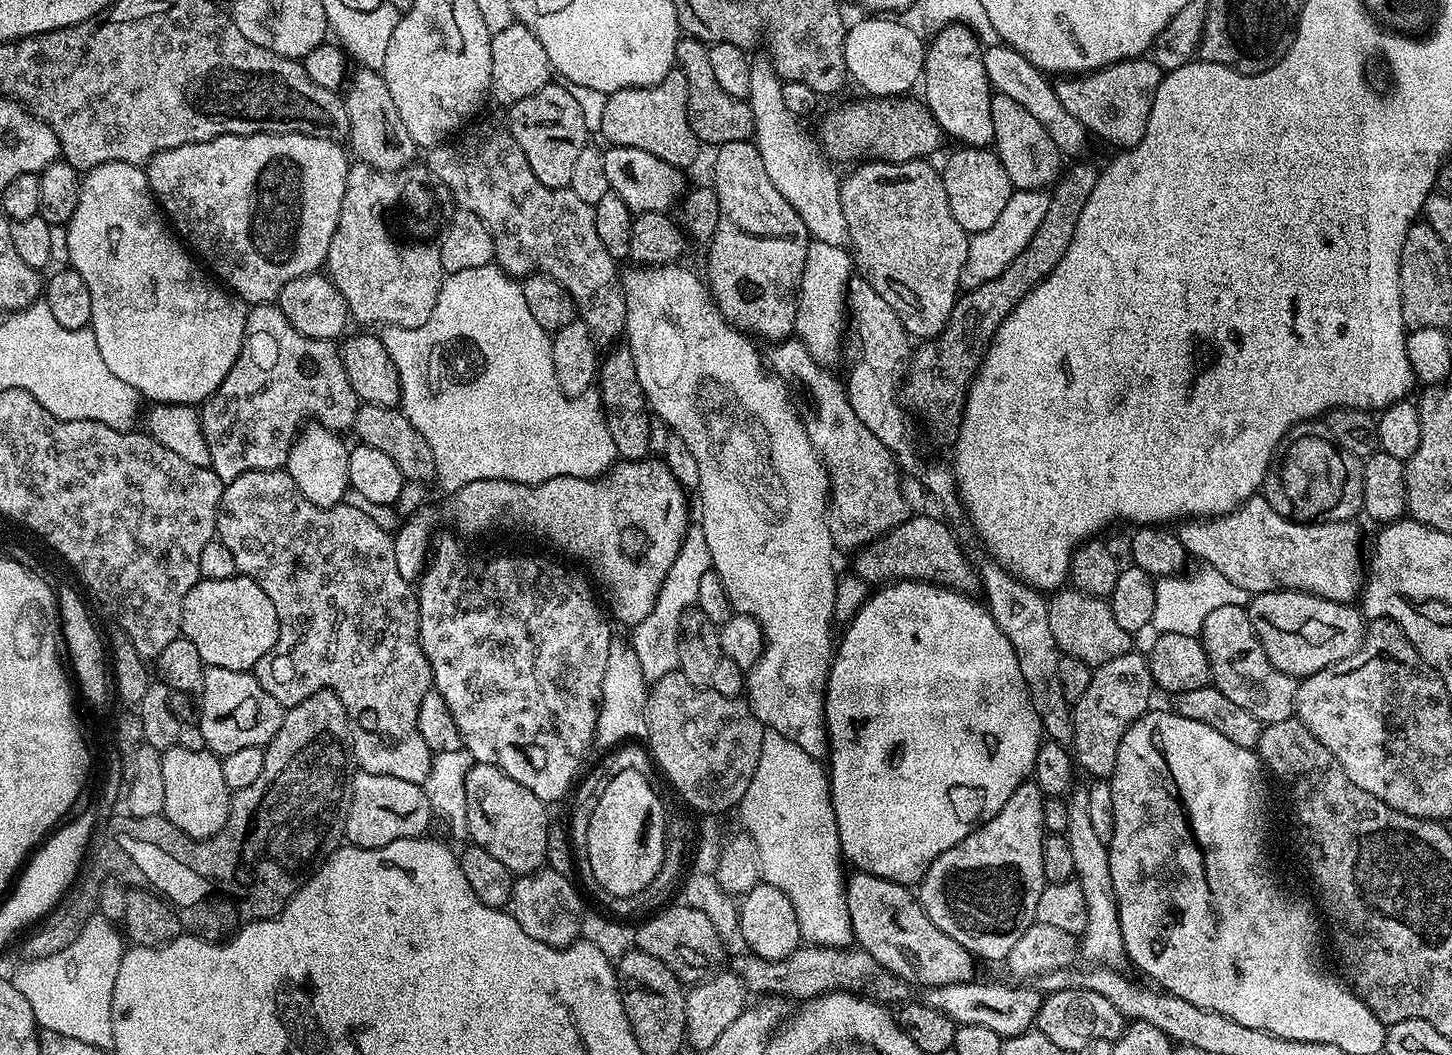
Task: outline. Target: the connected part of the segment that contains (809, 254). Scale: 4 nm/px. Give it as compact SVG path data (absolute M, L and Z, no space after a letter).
M812 240L806 250L806 266L802 270L800 290L796 294L795 335L810 354L825 366L835 365L840 339L846 336L846 297L848 281L854 275L852 257L847 247L830 246Z

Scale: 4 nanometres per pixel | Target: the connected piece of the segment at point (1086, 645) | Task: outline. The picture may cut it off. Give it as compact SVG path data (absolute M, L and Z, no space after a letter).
M1060 590L1048 600L1050 630L1061 653L1073 656L1093 666L1105 664L1122 654L1133 651L1133 633L1122 630L1107 599L1087 596L1085 592Z

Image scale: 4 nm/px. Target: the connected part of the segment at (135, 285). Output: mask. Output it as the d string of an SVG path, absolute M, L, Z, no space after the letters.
M106 162L87 169L80 182L78 206L66 227L69 265L82 274L90 289L90 327L98 342L102 362L106 362L110 371L122 378L126 386L134 386L141 397L148 399L149 396L149 401L203 404L218 386L222 386L222 378L230 374L230 366L234 366L238 358L249 305L239 296L225 291L215 279L207 280L203 267L196 268L193 253L166 223L148 186L147 171L130 162Z

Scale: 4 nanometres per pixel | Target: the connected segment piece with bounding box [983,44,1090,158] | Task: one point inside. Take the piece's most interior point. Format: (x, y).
(1011, 75)

